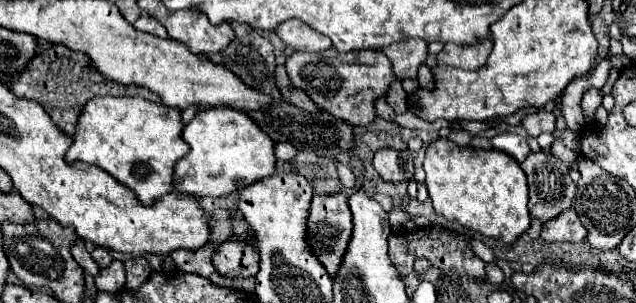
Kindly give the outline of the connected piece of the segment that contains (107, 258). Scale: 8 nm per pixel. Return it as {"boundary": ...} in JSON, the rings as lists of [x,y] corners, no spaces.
{"boundary":[[[97,246],[95,252],[91,252],[91,258],[95,258],[95,262],[97,262],[101,268],[105,268],[105,266],[109,266],[109,262],[113,262],[111,254],[109,254],[107,248],[103,248],[103,246]]]}

